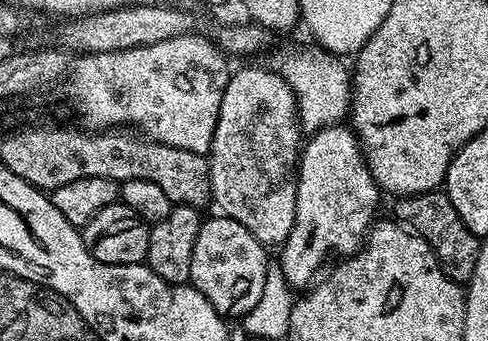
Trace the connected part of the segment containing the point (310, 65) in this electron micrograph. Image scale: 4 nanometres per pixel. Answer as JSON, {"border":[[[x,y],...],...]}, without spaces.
{"border":[[[297,53],[287,56],[279,74],[284,77],[297,99],[298,122],[306,134],[336,126],[348,114],[352,102],[352,74],[338,56],[327,53]]]}

